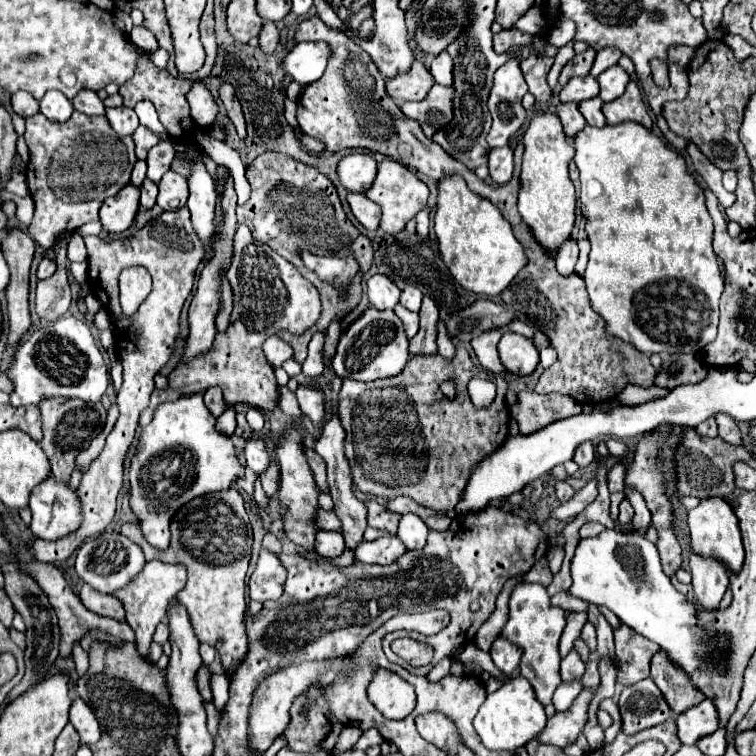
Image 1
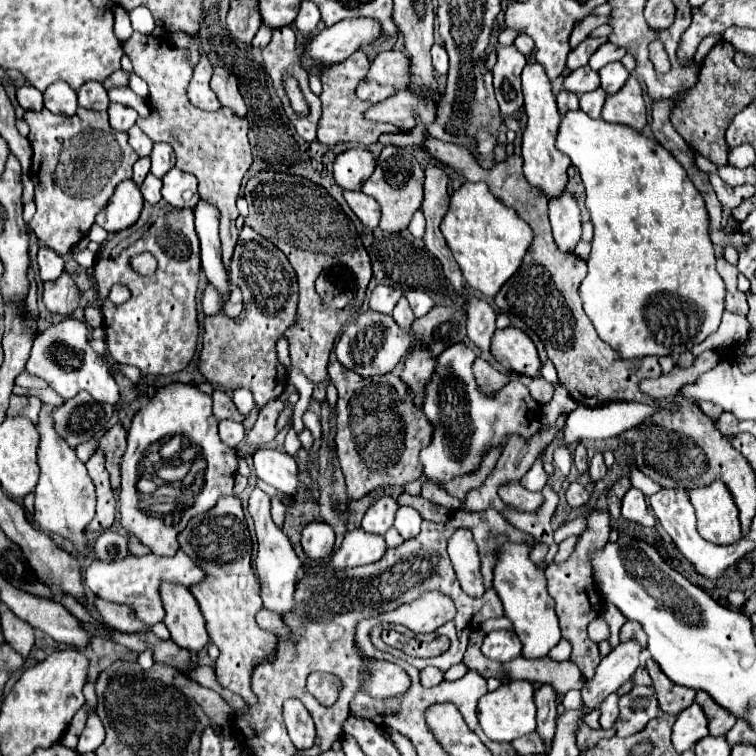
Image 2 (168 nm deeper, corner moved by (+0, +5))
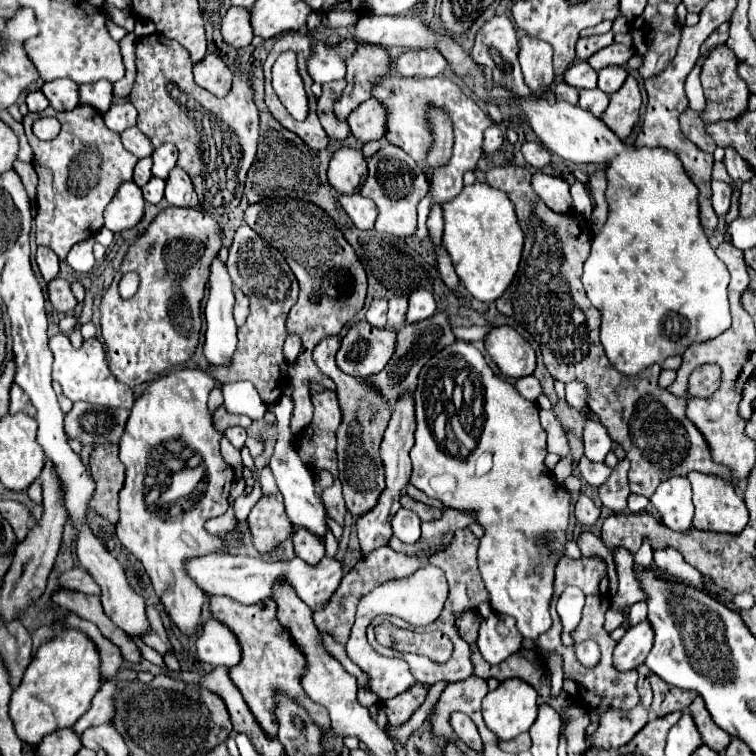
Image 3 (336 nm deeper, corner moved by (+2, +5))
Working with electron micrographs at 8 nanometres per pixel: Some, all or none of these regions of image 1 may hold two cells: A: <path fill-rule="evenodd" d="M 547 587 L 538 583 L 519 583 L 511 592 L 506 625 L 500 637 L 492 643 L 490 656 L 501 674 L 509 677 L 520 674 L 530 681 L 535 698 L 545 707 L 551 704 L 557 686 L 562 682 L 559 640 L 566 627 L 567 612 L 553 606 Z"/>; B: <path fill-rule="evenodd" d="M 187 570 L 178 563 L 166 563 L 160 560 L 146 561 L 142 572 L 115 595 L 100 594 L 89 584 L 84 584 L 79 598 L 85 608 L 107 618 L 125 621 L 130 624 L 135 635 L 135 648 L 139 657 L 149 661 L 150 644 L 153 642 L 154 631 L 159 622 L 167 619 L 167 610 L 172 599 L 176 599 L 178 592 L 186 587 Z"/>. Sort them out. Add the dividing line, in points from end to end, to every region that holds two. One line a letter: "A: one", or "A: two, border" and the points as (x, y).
A: two, border (501, 634), (503, 637), (513, 641), (522, 651), (520, 673)
B: two, border (114, 596), (122, 603), (125, 611), (125, 620)

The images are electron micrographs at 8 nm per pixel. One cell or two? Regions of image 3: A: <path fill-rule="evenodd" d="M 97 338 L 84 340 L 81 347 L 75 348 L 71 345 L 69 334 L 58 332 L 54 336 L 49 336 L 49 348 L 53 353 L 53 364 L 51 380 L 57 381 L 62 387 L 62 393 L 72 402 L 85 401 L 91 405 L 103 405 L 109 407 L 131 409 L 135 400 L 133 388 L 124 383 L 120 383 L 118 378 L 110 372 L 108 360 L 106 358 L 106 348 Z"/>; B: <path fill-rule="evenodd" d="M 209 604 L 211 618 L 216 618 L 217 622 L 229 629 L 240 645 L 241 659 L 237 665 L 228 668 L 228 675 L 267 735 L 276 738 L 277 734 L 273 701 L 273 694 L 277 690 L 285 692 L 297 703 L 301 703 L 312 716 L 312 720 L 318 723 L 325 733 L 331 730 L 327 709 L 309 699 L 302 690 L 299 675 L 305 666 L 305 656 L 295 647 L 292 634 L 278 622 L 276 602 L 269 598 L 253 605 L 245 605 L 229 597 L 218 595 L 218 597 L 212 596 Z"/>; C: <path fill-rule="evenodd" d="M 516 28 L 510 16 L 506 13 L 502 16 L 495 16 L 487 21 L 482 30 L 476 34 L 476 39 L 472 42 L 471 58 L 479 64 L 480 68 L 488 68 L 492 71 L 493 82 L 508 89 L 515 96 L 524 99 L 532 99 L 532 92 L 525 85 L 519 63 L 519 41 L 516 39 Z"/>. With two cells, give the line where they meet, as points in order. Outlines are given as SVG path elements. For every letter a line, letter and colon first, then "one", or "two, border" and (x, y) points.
A: one
B: one
C: one

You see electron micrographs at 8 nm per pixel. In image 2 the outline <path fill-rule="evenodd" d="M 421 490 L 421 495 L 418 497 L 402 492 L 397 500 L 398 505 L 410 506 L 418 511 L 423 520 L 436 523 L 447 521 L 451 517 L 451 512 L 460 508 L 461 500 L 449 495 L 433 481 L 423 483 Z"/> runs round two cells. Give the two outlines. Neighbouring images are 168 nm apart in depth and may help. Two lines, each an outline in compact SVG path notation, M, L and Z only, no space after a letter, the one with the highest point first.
M433 481L423 483L421 490L421 497L448 509L450 512L455 512L460 508L461 500L457 497L449 495L446 490Z
M402 492L399 495L397 503L399 506L410 506L416 511L418 511L419 515L422 516L423 520L441 523L443 521L447 521L449 517L451 517L451 512L440 505L436 505L436 503L432 503L432 501L425 499L421 496L413 496L409 495L406 492Z

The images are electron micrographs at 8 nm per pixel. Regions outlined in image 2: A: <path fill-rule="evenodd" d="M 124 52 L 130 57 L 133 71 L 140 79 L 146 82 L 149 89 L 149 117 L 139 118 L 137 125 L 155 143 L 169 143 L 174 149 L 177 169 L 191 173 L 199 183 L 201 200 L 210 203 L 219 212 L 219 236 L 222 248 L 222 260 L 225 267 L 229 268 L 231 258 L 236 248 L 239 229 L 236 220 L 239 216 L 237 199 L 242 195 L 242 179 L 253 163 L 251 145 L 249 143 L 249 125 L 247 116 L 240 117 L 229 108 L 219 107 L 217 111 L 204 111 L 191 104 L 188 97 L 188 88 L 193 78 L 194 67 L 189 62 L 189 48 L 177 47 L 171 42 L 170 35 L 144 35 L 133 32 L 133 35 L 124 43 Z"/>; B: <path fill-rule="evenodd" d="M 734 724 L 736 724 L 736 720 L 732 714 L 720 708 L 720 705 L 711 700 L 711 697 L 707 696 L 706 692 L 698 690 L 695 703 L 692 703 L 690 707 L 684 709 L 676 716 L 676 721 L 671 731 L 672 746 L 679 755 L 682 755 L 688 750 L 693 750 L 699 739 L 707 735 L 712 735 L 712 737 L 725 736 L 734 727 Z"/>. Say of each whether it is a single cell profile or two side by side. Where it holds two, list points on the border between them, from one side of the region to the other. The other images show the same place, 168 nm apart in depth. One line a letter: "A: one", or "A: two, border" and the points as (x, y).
A: one
B: two, border (695, 701), (705, 715), (709, 734)

